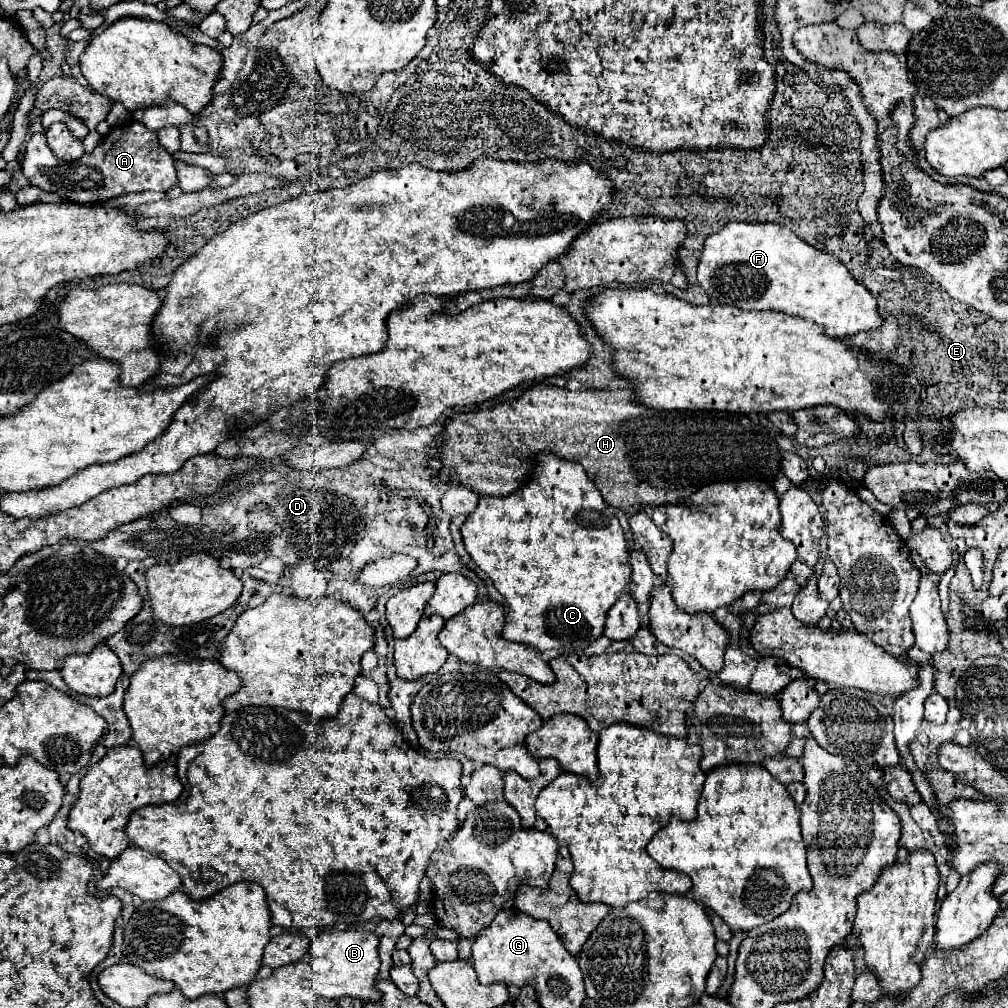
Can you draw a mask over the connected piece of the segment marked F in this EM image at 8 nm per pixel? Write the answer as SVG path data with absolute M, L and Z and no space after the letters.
M727 223L717 233L709 235L699 257L697 281L713 305L731 305L745 311L789 313L815 321L831 339L845 339L859 331L869 331L883 325L883 319L877 313L875 297L867 291L867 287L859 285L853 275L849 275L839 259L807 245L789 227L775 223Z

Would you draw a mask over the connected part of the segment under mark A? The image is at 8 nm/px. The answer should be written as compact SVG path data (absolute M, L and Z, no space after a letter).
M139 121L111 129L111 133L91 155L85 153L79 161L73 163L59 163L55 155L51 155L45 135L35 133L25 147L23 173L31 185L37 185L49 193L63 195L73 203L99 203L131 191L165 193L177 185L175 159L159 143L157 131L147 129Z

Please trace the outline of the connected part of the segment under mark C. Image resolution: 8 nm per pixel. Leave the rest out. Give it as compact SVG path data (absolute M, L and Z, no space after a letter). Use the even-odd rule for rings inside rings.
M543 451L543 453L535 455L533 459L535 459L535 467L533 467L533 471L529 475L531 479L523 485L523 489L517 489L515 493L509 493L505 497L479 497L477 509L461 525L461 537L463 537L465 549L471 555L471 559L475 561L475 565L479 569L483 569L491 577L495 589L507 599L509 609L507 609L505 627L503 627L503 637L505 639L515 641L515 643L523 643L523 645L531 645L537 651L557 649L557 651L563 651L563 653L579 653L579 651L587 649L597 637L603 635L603 623L605 623L607 611L619 599L619 593L623 593L625 587L629 585L629 581L631 581L629 553L627 553L623 529L621 529L617 517L611 513L609 505L603 501L601 493L591 483L591 479L587 477L587 473L583 471L583 467L579 463L573 463L573 461L567 461L567 459L559 459L557 455L553 455L549 451Z

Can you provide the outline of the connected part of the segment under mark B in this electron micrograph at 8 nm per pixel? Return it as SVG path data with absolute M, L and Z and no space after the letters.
M323 931L317 939L311 941L309 954L313 957L313 991L319 997L341 999L355 997L361 1001L379 999L379 991L375 991L377 971L379 971L379 939L369 931Z

